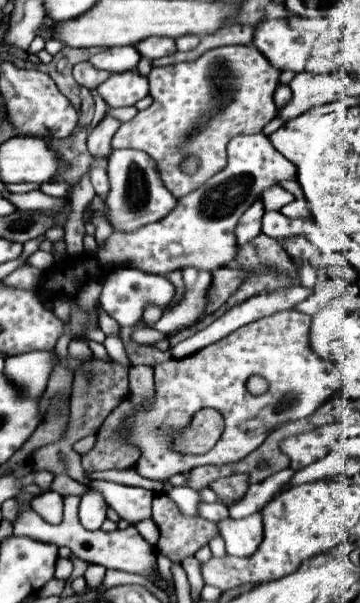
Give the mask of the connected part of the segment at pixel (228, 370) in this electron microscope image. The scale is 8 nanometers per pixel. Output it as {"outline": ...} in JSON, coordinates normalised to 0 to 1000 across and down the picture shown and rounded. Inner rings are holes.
{"outline":[[[811,512],[772,516],[667,542],[606,569],[589,569],[528,592],[500,599],[472,595],[428,609],[428,672],[389,678],[356,698],[361,735],[394,745],[378,781],[394,791],[461,798],[478,788],[528,781],[550,771],[667,765],[728,738],[761,708],[867,688],[900,665],[939,652],[944,625],[928,605],[906,605],[906,599],[872,592],[856,572],[856,549],[861,522]],[[694,622],[739,625],[750,645],[717,658],[694,655],[683,645],[683,629]],[[567,675],[589,675],[622,692],[628,708],[606,735],[567,755],[506,755],[483,748],[483,721],[528,701],[544,682]]]}

